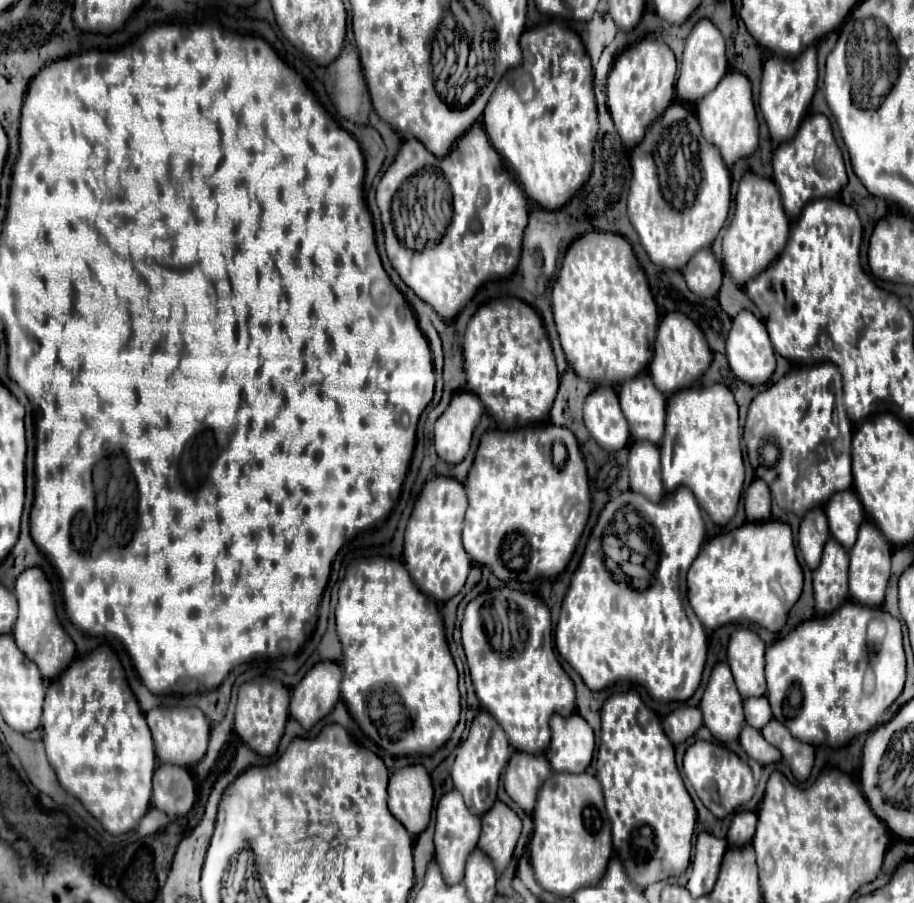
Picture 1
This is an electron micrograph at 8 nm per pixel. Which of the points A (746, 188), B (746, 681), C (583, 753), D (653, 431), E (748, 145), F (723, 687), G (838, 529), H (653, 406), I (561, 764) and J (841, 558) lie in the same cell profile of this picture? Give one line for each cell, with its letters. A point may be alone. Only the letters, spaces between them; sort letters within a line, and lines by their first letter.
A
B
C I
D H
E
F
G
J

